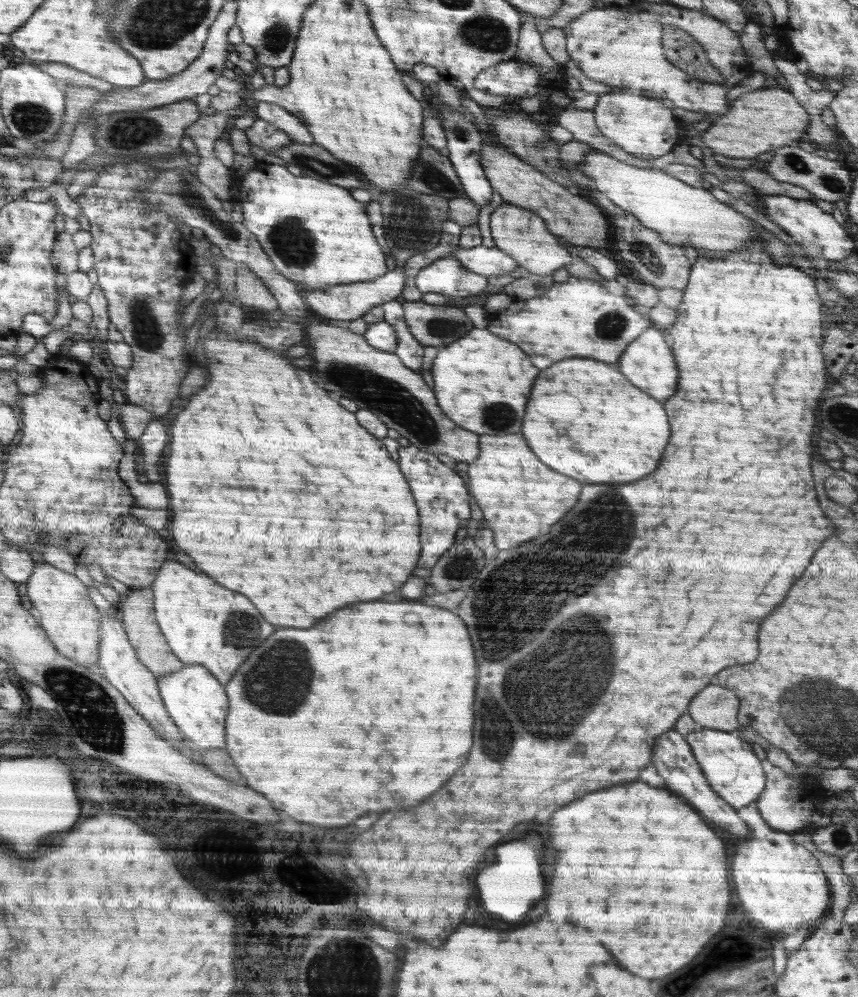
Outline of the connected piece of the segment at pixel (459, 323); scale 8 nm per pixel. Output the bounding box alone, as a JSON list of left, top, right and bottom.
[404,300,474,346]

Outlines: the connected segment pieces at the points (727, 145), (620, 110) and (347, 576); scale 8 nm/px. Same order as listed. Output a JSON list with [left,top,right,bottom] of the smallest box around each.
[[702,87,812,158],[593,89,682,158],[170,332,420,628]]

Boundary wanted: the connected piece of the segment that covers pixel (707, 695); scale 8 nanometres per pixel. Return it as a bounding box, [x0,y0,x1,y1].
[686,684,740,732]

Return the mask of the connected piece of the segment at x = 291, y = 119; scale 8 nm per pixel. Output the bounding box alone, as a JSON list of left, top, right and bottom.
[256,101,314,144]

